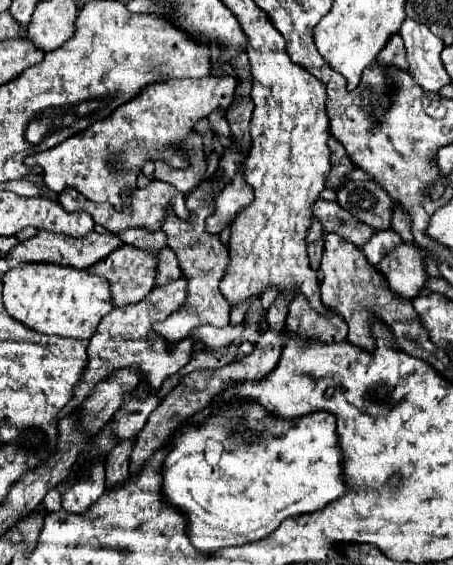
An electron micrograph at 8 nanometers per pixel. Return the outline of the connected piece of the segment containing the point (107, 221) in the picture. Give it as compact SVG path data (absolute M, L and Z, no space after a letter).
M151 180L145 188L135 188L131 190L129 194L125 194L125 204L123 204L123 210L115 210L111 204L95 204L87 198L83 198L79 192L75 192L75 188L67 188L59 194L59 204L67 210L67 212L89 212L93 216L93 220L97 224L101 224L103 228L107 228L109 232L123 232L127 228L135 228L135 226L145 226L149 230L157 230L161 228L163 220L165 220L165 214L167 214L167 206L171 204L175 214L181 218L181 220L187 220L189 216L189 210L185 206L185 194L181 194L177 188L169 186L169 182L163 182L163 180Z

